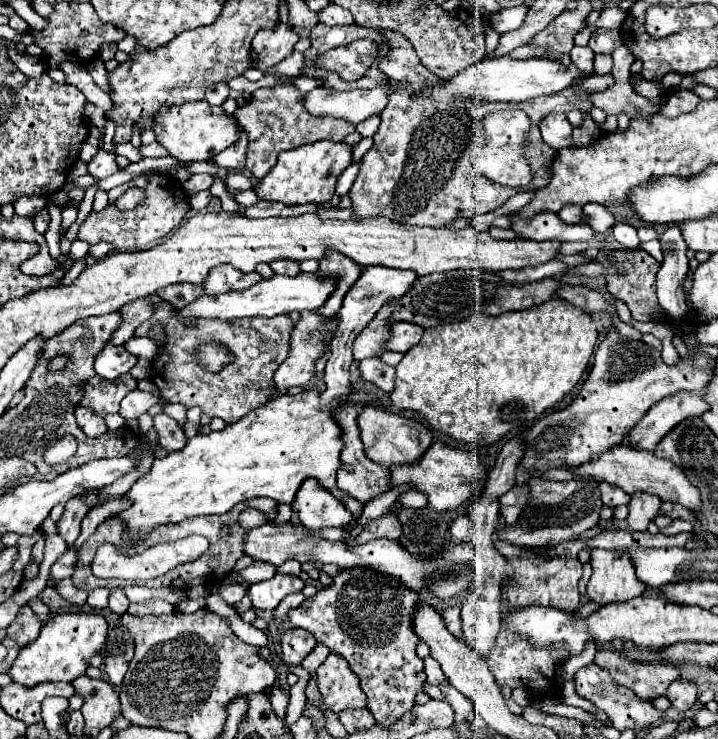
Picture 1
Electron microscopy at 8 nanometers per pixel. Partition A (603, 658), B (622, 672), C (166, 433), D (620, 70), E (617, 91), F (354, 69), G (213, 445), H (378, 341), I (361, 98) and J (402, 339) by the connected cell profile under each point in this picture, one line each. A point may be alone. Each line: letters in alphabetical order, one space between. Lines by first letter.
A B
C
D E
F
G
H
I
J

